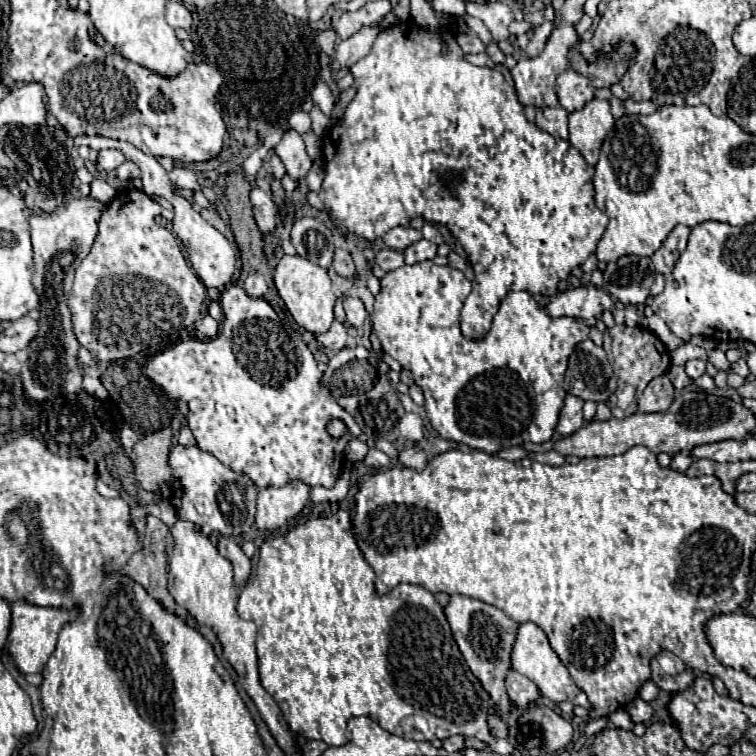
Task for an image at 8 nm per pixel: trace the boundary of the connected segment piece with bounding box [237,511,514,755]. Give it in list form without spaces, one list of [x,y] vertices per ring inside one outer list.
[[[338,511],[329,517],[317,517],[317,519],[309,519],[305,523],[299,523],[297,527],[293,527],[289,531],[289,535],[279,535],[279,537],[269,537],[267,541],[263,541],[261,549],[259,549],[259,561],[257,561],[257,569],[255,569],[255,577],[247,581],[247,585],[243,587],[241,595],[239,595],[239,603],[237,603],[237,613],[241,619],[253,621],[259,629],[257,635],[257,657],[259,657],[259,675],[261,675],[261,683],[267,689],[267,693],[271,693],[271,697],[277,701],[277,705],[281,707],[287,725],[291,727],[291,731],[307,737],[307,739],[319,739],[325,741],[327,745],[343,745],[349,741],[348,722],[351,717],[370,717],[373,721],[377,721],[385,731],[399,735],[399,737],[417,737],[423,735],[425,741],[431,739],[447,739],[451,735],[463,735],[463,737],[475,737],[483,743],[489,745],[491,751],[495,751],[497,755],[509,755],[514,751],[513,745],[506,739],[497,739],[487,723],[487,709],[485,703],[489,703],[489,693],[483,689],[483,685],[479,683],[479,679],[469,671],[461,651],[455,645],[455,639],[451,635],[449,623],[445,619],[443,607],[435,601],[435,597],[425,591],[419,585],[397,585],[395,589],[391,589],[385,595],[377,595],[375,593],[375,585],[373,585],[373,569],[365,563],[353,535],[351,535],[351,519],[349,519],[349,511]]]

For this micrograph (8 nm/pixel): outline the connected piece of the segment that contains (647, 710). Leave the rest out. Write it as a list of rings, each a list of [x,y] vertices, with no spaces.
[[[635,697],[627,705],[627,713],[629,713],[629,717],[631,717],[633,723],[647,723],[651,719],[651,715],[653,715],[653,709],[645,701],[641,701],[639,697]]]

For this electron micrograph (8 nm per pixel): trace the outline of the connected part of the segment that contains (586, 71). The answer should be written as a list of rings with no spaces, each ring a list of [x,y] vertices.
[[[619,41],[619,47],[613,49],[613,55],[605,53],[603,61],[589,63],[579,51],[571,51],[569,63],[571,63],[571,69],[589,77],[593,85],[599,89],[599,87],[611,87],[619,83],[623,75],[629,71],[633,57],[635,57],[635,47],[627,41]]]

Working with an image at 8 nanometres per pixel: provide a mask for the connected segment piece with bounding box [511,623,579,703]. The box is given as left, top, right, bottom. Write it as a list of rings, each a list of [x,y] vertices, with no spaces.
[[[523,623],[519,627],[517,639],[515,639],[515,645],[513,645],[513,651],[511,651],[511,667],[515,671],[519,671],[521,675],[529,677],[539,687],[539,693],[543,697],[551,699],[553,703],[561,703],[565,699],[573,699],[579,693],[579,687],[569,677],[567,667],[559,661],[559,657],[555,655],[555,651],[549,645],[545,633],[535,623]]]

